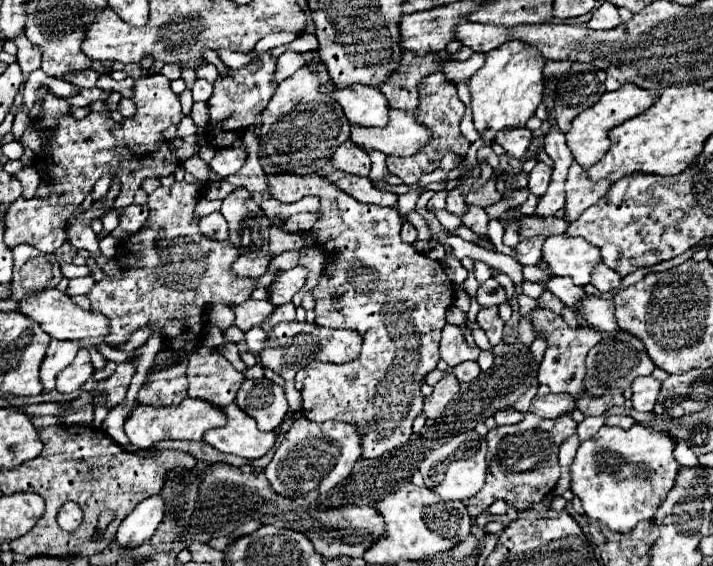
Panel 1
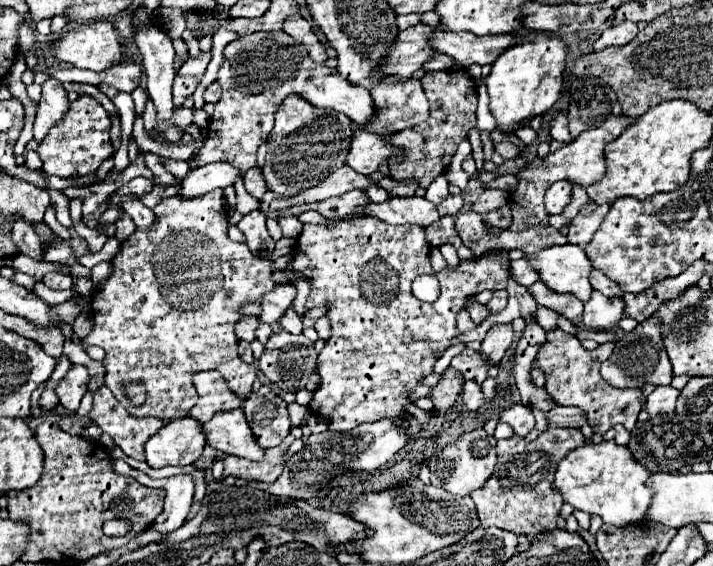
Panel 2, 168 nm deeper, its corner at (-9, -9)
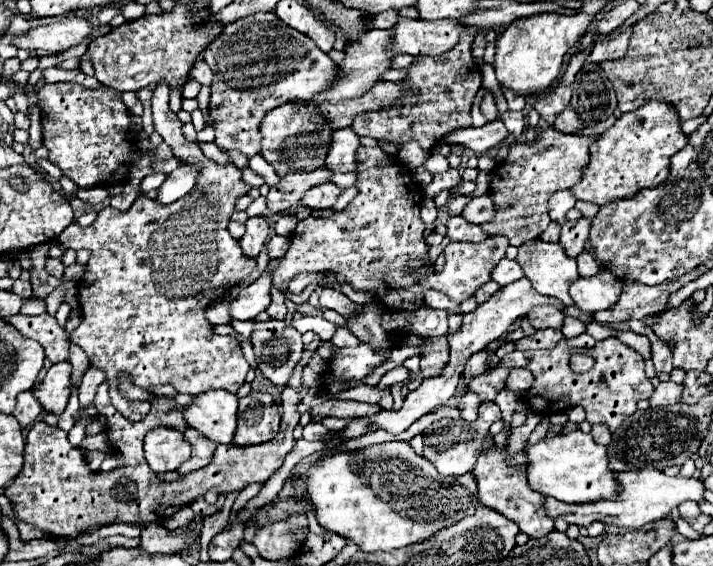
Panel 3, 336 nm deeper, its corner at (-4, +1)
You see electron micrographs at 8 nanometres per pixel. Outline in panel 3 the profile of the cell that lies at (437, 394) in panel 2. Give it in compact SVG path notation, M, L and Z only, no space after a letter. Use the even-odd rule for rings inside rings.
M447 336L429 338L419 355L421 355L421 374L425 378L427 376L437 376L443 370L443 366L447 366L449 359Z

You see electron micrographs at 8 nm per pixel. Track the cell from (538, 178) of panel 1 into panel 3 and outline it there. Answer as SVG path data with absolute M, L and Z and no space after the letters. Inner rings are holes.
M559 190L549 198L549 216L555 222L565 222L565 214L575 206L575 196L571 190Z

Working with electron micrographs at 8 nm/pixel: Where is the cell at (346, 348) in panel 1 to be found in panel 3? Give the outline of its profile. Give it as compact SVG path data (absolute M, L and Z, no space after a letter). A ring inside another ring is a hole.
M283 320L255 322L251 344L263 376L275 386L287 386L295 366L303 358L301 334Z

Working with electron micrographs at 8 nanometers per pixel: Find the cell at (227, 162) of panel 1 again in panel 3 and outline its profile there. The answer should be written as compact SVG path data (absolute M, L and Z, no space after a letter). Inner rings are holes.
M179 164L167 176L167 180L161 184L157 202L171 204L171 202L183 198L185 194L189 194L193 190L197 180L199 180L199 168L195 168L195 164Z

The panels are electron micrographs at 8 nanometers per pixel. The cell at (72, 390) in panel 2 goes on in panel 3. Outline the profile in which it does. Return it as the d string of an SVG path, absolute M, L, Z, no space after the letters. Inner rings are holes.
M65 360L61 364L53 364L47 370L43 384L39 384L39 388L33 390L33 394L43 404L43 408L47 412L61 414L67 406L71 388L73 388L73 384L71 384L71 364Z

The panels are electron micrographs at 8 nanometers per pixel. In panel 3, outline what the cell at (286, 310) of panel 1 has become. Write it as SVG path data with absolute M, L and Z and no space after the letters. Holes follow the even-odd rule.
M277 288L271 290L271 304L269 304L269 308L267 308L267 314L269 314L271 318L275 318L275 320L285 320L285 316L287 316L285 296L283 296L283 292L277 290Z

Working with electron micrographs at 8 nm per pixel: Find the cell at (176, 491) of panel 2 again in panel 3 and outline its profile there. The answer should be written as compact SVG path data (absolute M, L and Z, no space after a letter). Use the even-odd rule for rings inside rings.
M193 428L185 430L185 438L191 442L193 452L191 452L191 458L177 468L179 474L189 474L189 472L199 470L199 468L203 468L205 464L209 464L211 458L213 458L213 452L215 452L215 448L217 448L215 442L211 442L211 440L205 438L203 434L195 432Z

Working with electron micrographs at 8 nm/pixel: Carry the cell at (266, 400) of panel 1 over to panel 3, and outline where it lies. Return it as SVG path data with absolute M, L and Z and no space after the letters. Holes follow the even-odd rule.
M251 392L239 398L239 422L233 444L261 444L279 432L279 404L269 392Z

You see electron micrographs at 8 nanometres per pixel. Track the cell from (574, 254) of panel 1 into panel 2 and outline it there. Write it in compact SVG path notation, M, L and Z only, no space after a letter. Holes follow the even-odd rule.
M552 246L536 254L528 254L528 262L550 290L574 294L582 302L590 298L592 286L588 282L588 274L592 270L592 262L588 262L588 256L580 246Z

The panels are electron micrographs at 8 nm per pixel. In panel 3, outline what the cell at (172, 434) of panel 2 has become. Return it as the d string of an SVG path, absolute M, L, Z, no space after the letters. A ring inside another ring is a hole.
M153 428L145 436L145 460L153 472L177 470L191 454L191 444L177 428Z

